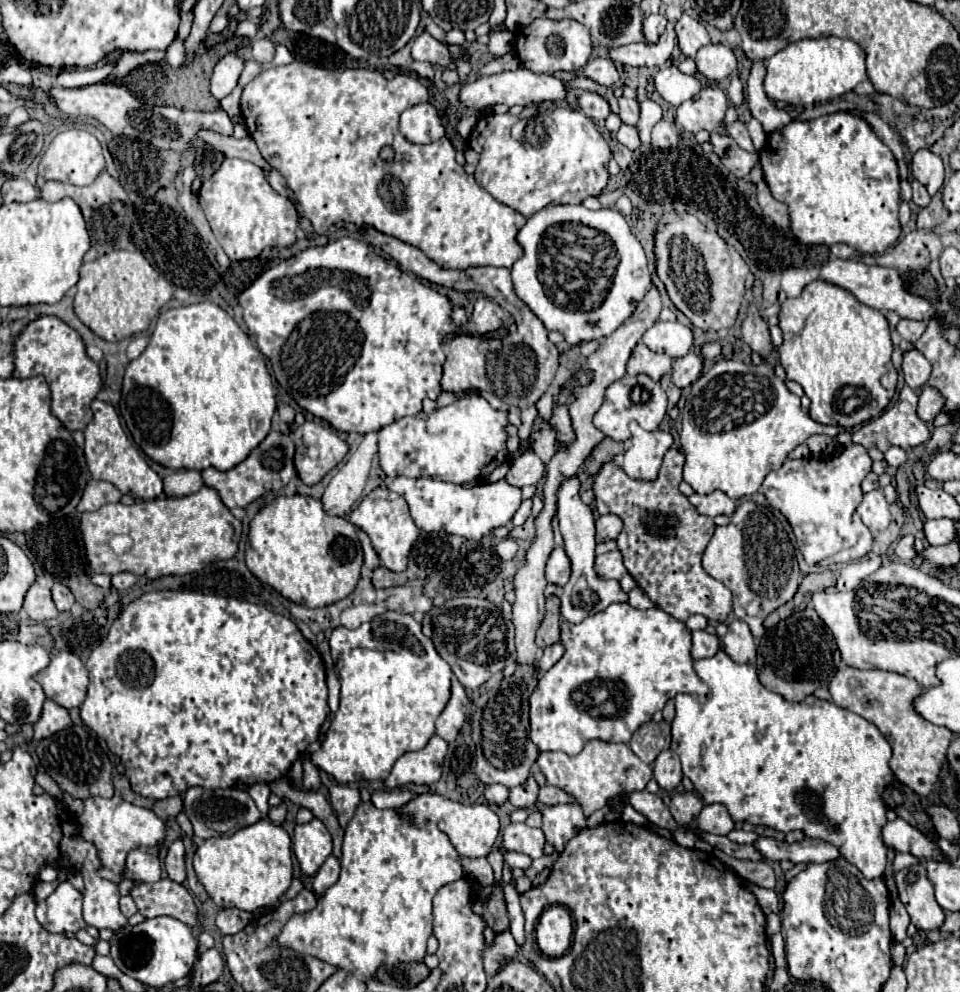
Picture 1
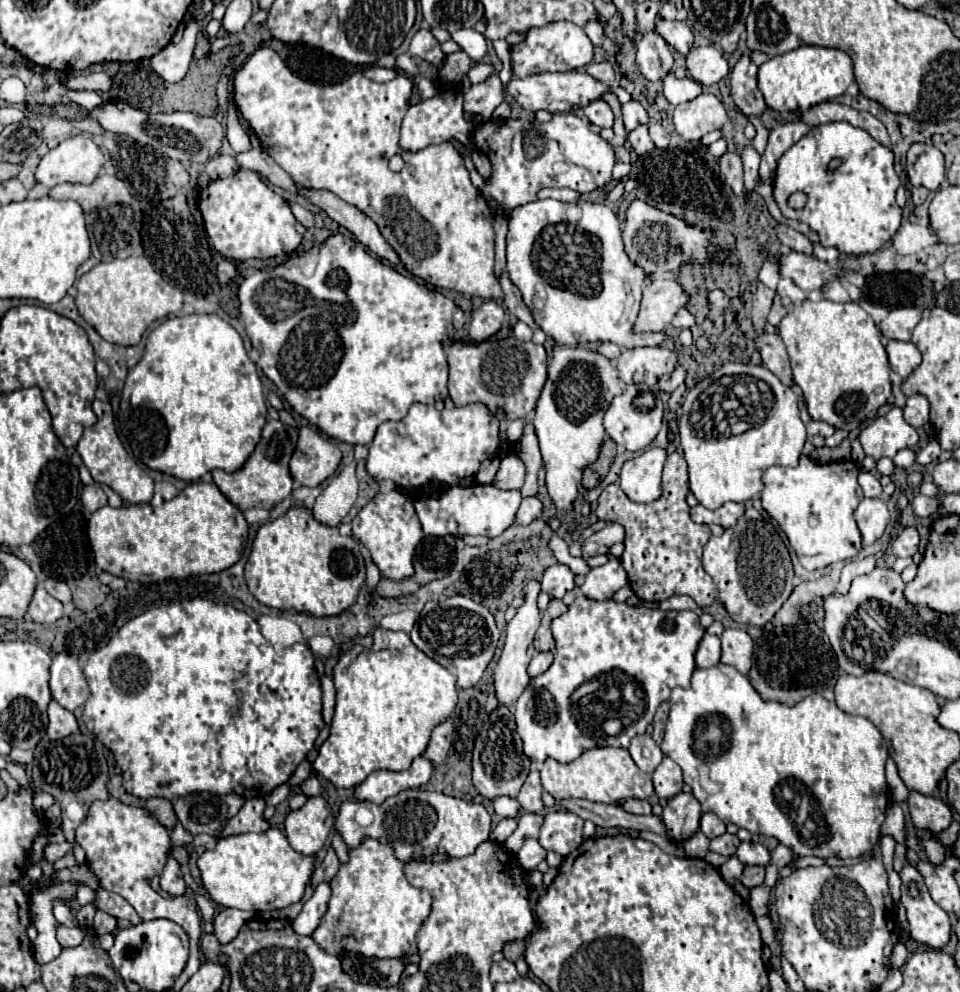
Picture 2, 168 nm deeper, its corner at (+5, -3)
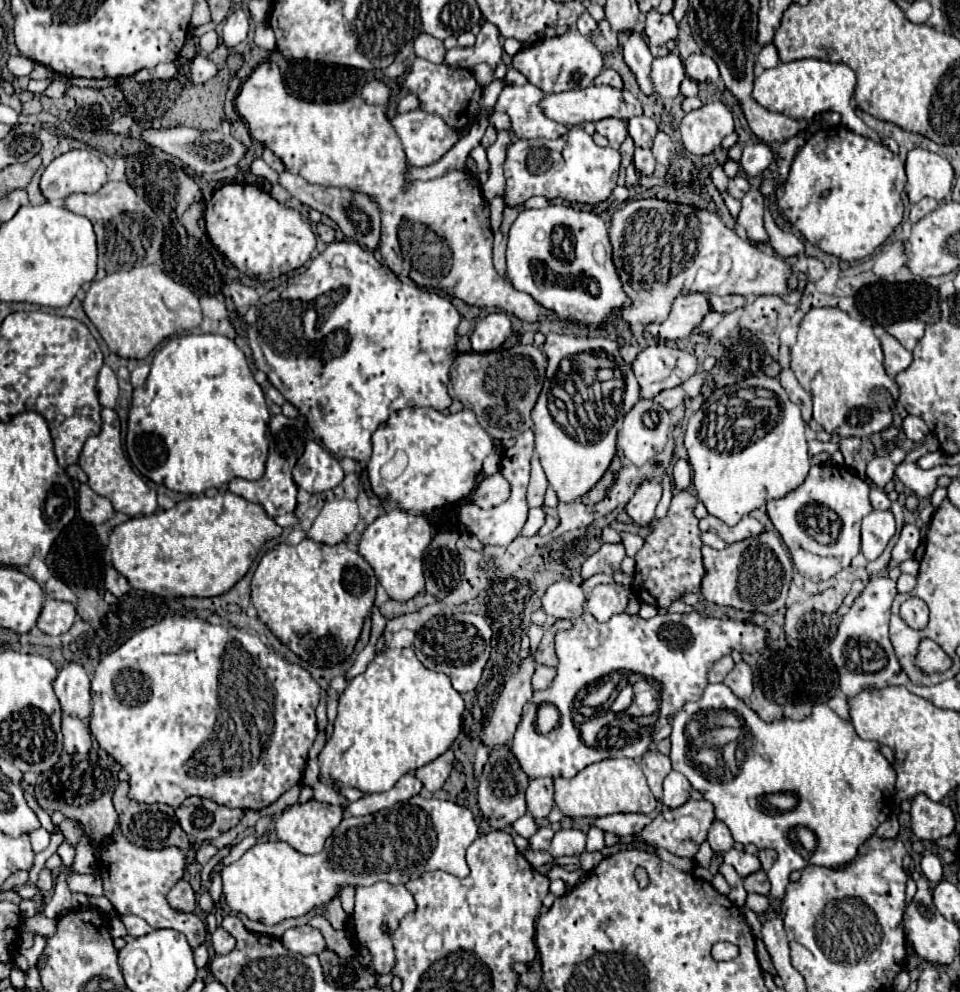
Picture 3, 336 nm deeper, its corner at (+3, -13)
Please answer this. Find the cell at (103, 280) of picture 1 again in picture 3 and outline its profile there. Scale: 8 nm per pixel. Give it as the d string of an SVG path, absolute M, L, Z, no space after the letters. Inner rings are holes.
M158 265L132 267L130 271L118 271L94 281L86 291L82 307L110 351L126 359L144 359L178 329L190 331L202 321L198 297L172 281Z

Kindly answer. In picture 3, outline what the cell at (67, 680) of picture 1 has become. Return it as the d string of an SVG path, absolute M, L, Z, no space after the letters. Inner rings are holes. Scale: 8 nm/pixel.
M66 663L58 677L54 679L54 693L62 705L64 715L78 719L90 717L92 697L90 697L90 679L82 665Z

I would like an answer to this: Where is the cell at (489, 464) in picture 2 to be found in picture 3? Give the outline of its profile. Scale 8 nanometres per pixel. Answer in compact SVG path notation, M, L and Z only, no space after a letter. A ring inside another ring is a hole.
M497 452L490 453L488 457L486 457L486 461L484 461L484 477L488 477L488 475L494 475L494 473L498 473L500 471L500 455Z

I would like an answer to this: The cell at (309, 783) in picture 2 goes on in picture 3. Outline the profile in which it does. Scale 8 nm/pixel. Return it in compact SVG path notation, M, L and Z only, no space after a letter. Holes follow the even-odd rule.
M316 759L316 781L314 781L314 783L310 783L310 785L312 785L312 789L314 789L314 799L316 799L316 801L320 801L320 803L328 803L328 805L344 805L344 803L346 803L346 799L344 799L344 797L340 797L336 789L326 787L324 783L320 783L318 776L319 766Z

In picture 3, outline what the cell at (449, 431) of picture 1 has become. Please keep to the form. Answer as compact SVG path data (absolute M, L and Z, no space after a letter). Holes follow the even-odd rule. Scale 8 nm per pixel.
M412 407L398 411L384 427L374 431L372 445L374 453L366 467L372 491L396 503L400 509L418 513L428 513L446 503L466 499L476 487L482 461L494 451L492 437L478 425L472 411L462 409L454 415L444 415L432 407ZM398 451L408 457L406 469L394 479L384 479L382 467L390 463Z

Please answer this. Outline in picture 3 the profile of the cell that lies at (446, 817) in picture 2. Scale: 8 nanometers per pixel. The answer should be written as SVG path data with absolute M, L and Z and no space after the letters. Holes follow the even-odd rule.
M420 795L412 797L406 803L396 803L390 809L378 811L374 815L364 817L344 817L336 827L332 837L326 841L322 853L302 855L294 851L284 841L262 841L248 849L238 861L226 865L222 869L222 895L226 905L234 913L244 913L252 921L260 921L264 925L276 925L290 917L306 915L312 907L328 903L338 891L342 883L350 885L372 885L376 881L390 881L392 885L406 883L408 879L416 879L424 871L442 869L456 877L468 877L466 849L478 837L478 825L474 815L456 803L440 801L440 799L424 799Z

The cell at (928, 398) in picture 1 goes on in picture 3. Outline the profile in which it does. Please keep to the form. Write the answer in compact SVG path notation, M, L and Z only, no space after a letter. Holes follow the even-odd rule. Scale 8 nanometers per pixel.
M908 415L902 423L902 429L910 441L924 441L924 437L928 435L928 425L916 415Z

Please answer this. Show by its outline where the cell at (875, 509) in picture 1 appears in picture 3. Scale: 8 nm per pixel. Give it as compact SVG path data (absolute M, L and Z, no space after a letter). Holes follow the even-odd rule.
M872 511L862 519L862 555L868 561L880 557L888 541L896 533L894 515L890 511Z

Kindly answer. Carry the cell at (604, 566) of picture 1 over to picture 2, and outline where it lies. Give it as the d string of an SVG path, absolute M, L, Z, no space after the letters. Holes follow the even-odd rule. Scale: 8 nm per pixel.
M610 559L604 567L596 567L584 577L584 583L580 585L580 591L588 599L608 601L624 585L628 585L628 577L626 577L624 567L620 565L620 561Z

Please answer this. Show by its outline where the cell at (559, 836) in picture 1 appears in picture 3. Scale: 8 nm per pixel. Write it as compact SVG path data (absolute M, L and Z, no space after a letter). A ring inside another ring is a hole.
M560 829L554 833L548 853L552 857L580 855L586 849L586 835L578 829Z

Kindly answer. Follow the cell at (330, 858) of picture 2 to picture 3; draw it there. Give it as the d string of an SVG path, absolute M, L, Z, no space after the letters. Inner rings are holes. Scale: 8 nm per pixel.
M336 895L336 899L330 899L330 903L324 909L324 917L332 923L334 929L344 929L346 927L348 915L344 913L344 909L340 905L340 895Z

